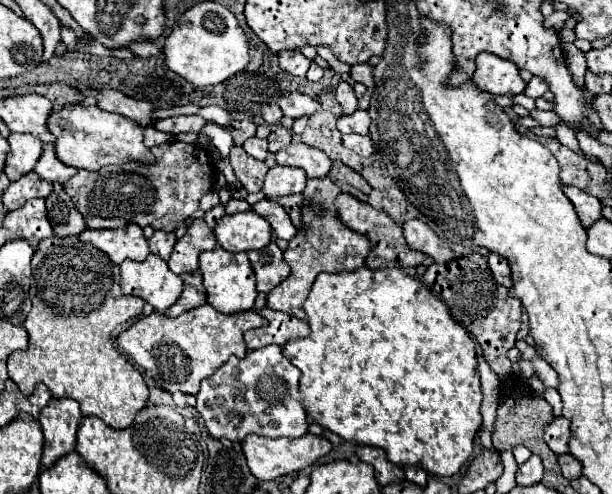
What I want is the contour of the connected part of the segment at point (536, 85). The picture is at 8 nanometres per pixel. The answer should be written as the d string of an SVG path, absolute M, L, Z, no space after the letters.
M532 77L524 93L526 93L528 97L532 97L532 99L538 99L538 97L542 97L546 91L548 91L548 83L546 83L544 79L540 79L540 77Z

